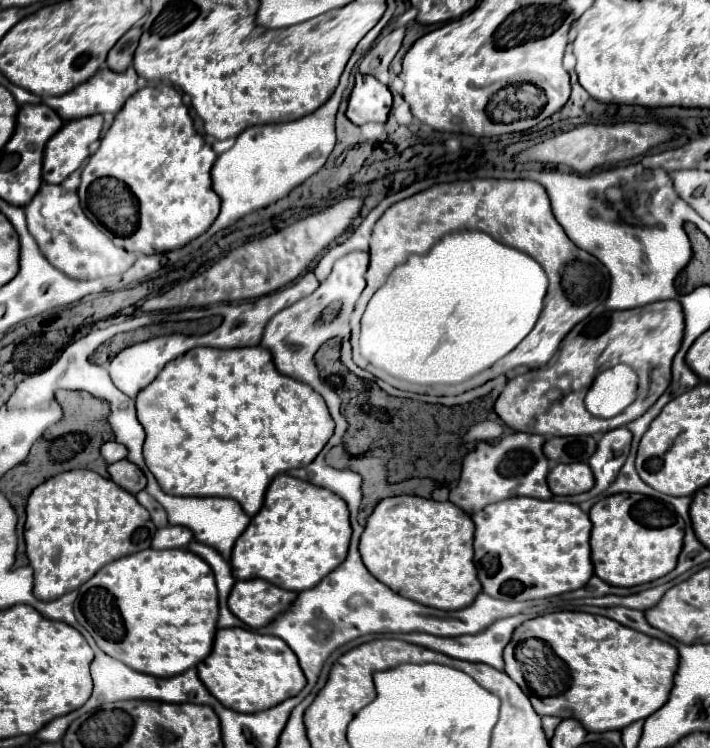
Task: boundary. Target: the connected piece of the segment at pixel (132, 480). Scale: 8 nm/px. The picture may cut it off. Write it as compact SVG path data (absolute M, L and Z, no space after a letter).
M121 459L117 463L111 463L109 465L109 473L111 473L111 479L119 487L127 489L133 495L137 495L139 491L143 491L145 485L147 485L147 479L145 479L143 471L135 463L131 463L129 459Z

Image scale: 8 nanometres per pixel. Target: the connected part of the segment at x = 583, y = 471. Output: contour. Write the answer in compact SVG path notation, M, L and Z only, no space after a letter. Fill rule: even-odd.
M587 463L557 465L549 473L547 481L553 495L577 495L589 491L595 485L593 471Z

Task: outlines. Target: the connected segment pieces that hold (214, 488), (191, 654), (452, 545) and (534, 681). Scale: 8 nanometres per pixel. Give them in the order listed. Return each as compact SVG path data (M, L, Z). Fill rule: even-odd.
M259 345L247 349L197 347L187 351L175 363L167 363L155 381L137 395L135 403L137 419L147 433L143 445L145 463L165 493L231 497L251 517L261 509L265 489L273 477L289 469L307 467L335 429L323 397L309 385L281 375L271 353Z
M145 549L129 557L121 557L105 565L91 581L79 587L77 603L85 617L87 631L93 635L101 651L123 661L135 671L155 677L179 675L179 671L187 671L187 667L201 663L209 655L217 631L219 605L215 575L211 575L211 567L207 567L199 555L187 549Z
M387 497L367 519L359 553L367 571L395 593L427 607L455 611L471 605L475 595L481 591L477 569L473 565L473 531L475 525L471 517L451 501L439 503L423 497Z
M555 611L519 625L503 651L505 673L529 695L539 715L573 717L587 731L623 729L665 705L679 655L669 643L613 619Z

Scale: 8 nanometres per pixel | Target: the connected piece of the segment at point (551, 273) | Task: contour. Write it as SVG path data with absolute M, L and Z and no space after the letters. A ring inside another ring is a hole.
M469 179L469 181L455 181L455 183L437 183L413 197L407 197L405 201L399 201L391 205L381 219L375 223L371 233L371 263L365 273L367 287L363 289L353 317L351 317L351 347L353 347L353 361L359 367L367 367L367 361L359 355L359 319L365 311L367 301L373 297L373 293L387 281L389 273L407 261L409 255L417 253L423 255L429 251L431 245L435 245L443 235L457 231L457 229L475 229L489 233L495 241L515 247L527 255L531 255L539 265L545 267L545 273L549 277L551 287L547 289L547 299L543 303L543 309L532 331L507 354L507 359L499 359L495 367L489 367L487 371L481 371L475 375L475 379L469 379L467 383L451 385L449 395L459 395L463 391L469 391L473 387L483 385L485 381L507 373L509 369L517 365L525 365L529 369L543 367L559 349L559 343L563 337L579 323L583 321L597 305L601 305L609 295L609 271L605 265L589 255L587 251L579 249L563 231L563 227L557 223L557 219L551 213L549 197L543 185L531 181L531 179Z

